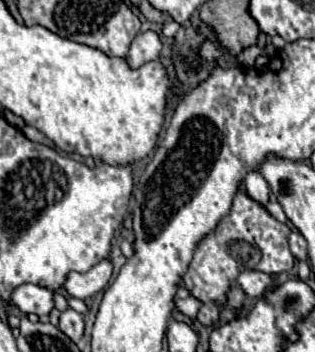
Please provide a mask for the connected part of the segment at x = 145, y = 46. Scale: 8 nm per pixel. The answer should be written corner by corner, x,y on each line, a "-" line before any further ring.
148,29
144,33
138,33
128,51
130,67
140,67
142,63
156,59
160,55
160,49
162,49
162,41
156,31

